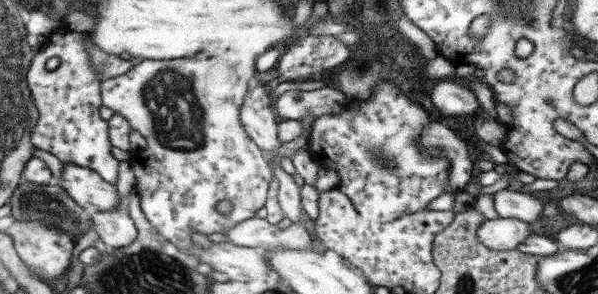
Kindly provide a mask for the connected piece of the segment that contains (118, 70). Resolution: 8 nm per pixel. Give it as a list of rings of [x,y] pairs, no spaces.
[[[82,33],[82,36],[84,49],[87,50],[90,66],[93,68],[98,80],[107,80],[122,75],[128,72],[132,66],[135,66],[132,65],[131,60],[125,60],[118,55],[110,55],[102,51],[92,42],[90,34]]]

